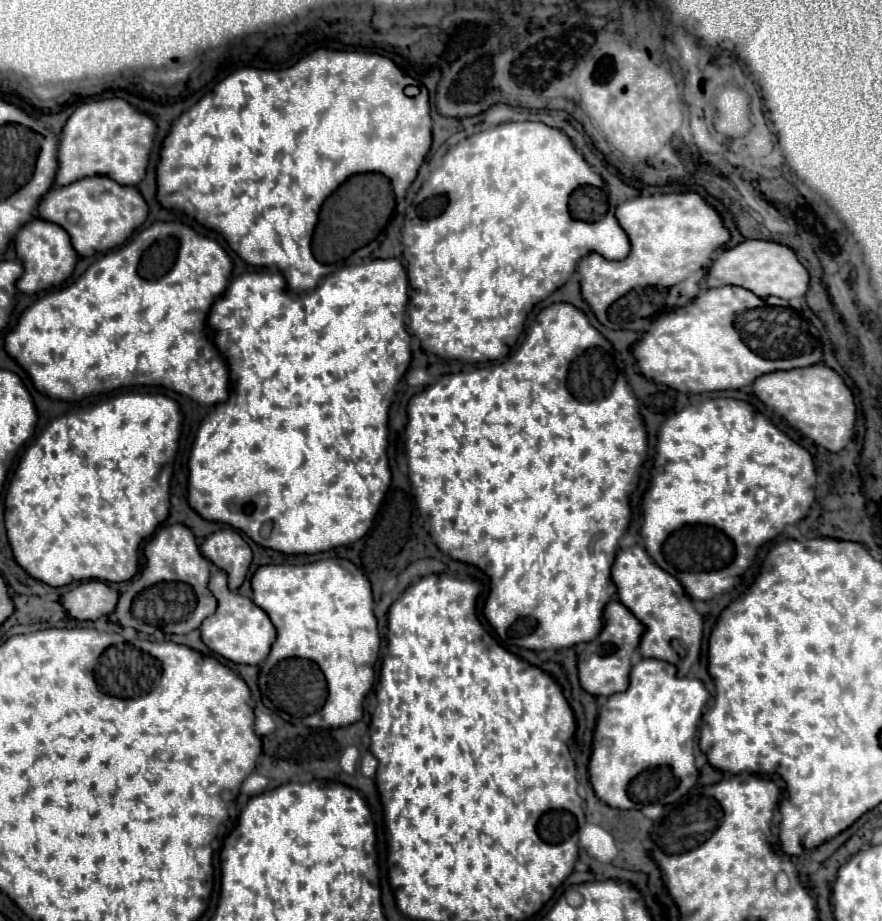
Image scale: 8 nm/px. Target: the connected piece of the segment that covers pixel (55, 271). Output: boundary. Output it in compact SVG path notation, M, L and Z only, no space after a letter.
M34 218L26 226L22 226L22 230L18 232L16 254L24 266L22 278L16 282L16 288L22 294L38 294L50 286L62 284L72 274L76 260L78 260L78 254L74 252L66 230L60 228L58 224L52 224L52 222L40 220L40 218Z

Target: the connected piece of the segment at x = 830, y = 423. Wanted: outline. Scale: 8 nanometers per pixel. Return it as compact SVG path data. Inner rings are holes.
M824 364L806 366L802 370L780 370L774 374L764 374L752 384L752 394L776 414L780 414L792 428L830 452L842 450L854 436L856 408L852 392L844 380Z

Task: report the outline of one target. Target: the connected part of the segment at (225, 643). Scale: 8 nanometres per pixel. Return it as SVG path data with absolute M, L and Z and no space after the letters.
M222 570L212 572L208 588L214 594L214 598L218 600L218 608L200 626L202 642L212 652L216 652L218 656L222 656L234 664L252 664L252 666L260 664L268 656L270 646L276 638L276 630L274 630L274 624L270 622L268 614L262 608L258 608L250 598L230 592L226 586L226 574Z

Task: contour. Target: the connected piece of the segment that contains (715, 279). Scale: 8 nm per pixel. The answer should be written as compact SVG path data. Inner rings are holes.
M744 240L742 244L720 252L712 260L712 268L706 274L706 284L708 288L732 284L732 286L746 288L758 294L760 298L776 296L782 300L792 300L792 298L802 298L806 294L808 272L798 262L798 258L790 248L776 242L766 242L766 240Z

